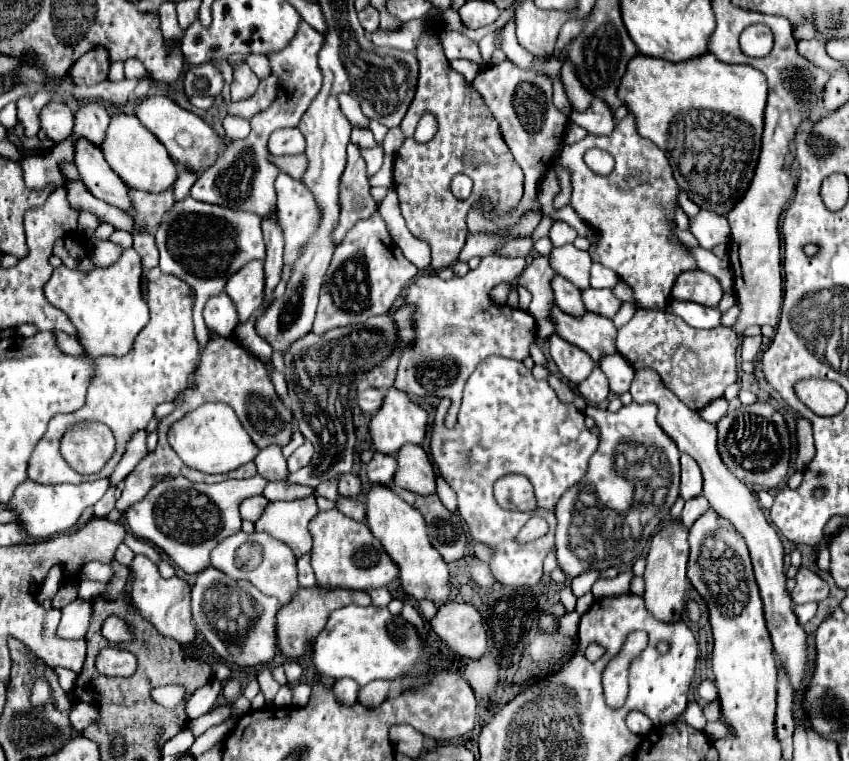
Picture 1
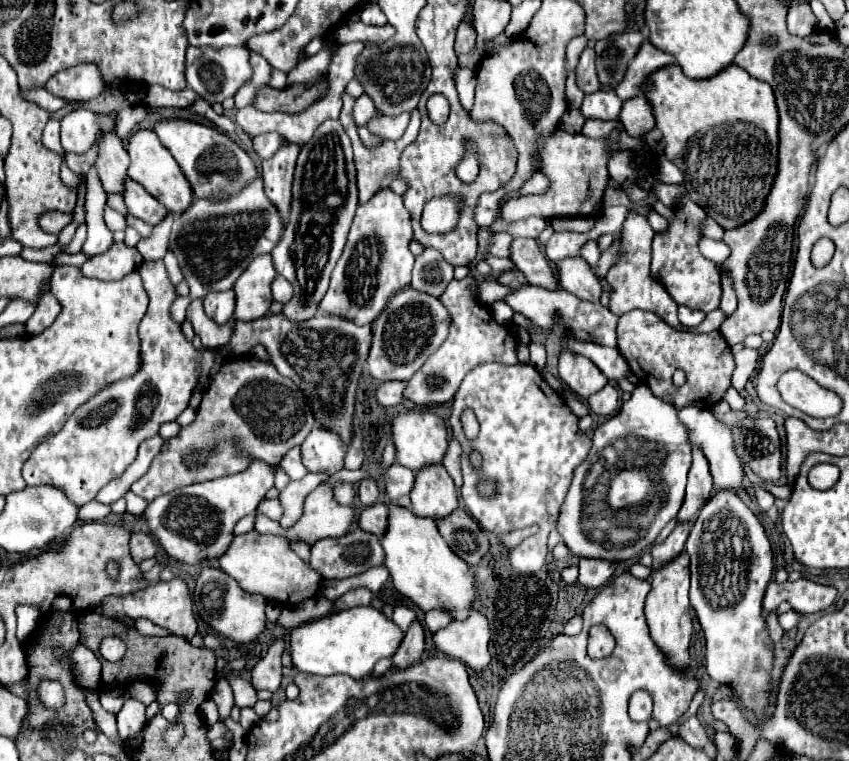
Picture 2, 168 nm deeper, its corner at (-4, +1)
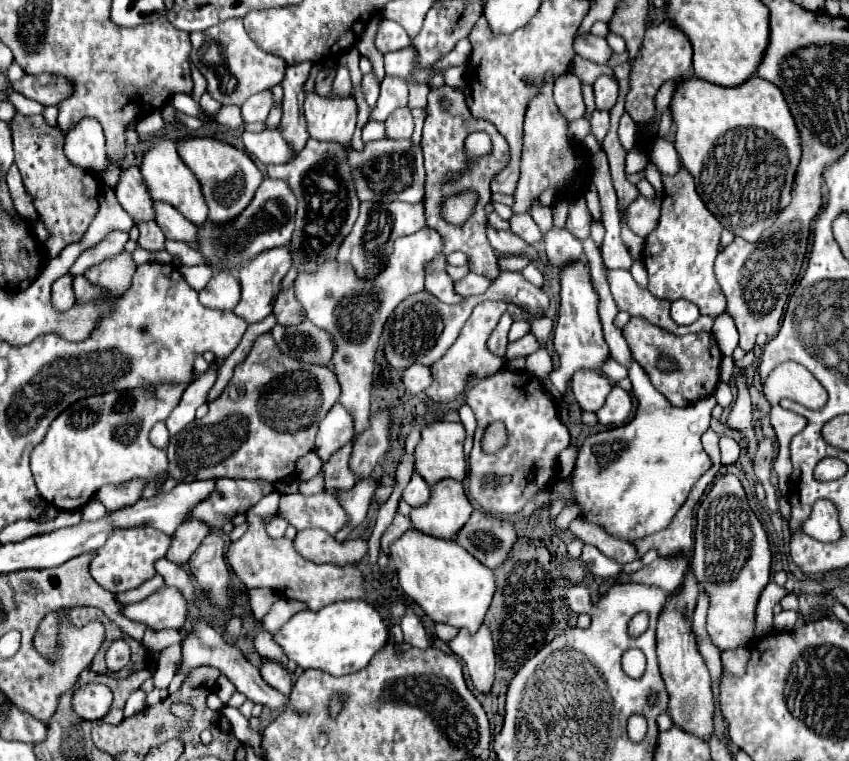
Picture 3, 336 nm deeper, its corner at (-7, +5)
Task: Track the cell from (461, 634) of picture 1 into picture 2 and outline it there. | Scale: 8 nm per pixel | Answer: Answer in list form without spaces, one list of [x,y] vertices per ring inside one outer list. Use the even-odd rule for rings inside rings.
[[[471,610],[465,620],[451,620],[445,630],[437,630],[433,642],[441,652],[465,662],[473,670],[485,670],[491,660],[489,622],[477,610]]]

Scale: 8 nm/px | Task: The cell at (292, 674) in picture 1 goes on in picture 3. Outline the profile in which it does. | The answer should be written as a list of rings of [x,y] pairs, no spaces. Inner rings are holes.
[[[278,598],[278,602],[274,602],[268,610],[268,614],[260,620],[260,626],[274,634],[280,626],[284,626],[296,612],[300,610],[306,610],[306,606],[302,602],[296,602],[296,600],[286,600],[286,598]]]

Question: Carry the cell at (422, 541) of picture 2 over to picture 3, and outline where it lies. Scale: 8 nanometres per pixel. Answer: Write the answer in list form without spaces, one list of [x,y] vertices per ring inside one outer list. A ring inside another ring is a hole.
[[[408,530],[392,544],[390,558],[396,564],[402,590],[426,612],[432,622],[444,622],[472,632],[482,626],[494,596],[494,574],[456,542]]]

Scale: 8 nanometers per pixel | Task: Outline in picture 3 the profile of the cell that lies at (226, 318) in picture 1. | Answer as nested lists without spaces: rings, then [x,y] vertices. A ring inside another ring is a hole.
[[[228,270],[214,272],[212,280],[200,290],[200,302],[206,308],[216,310],[234,310],[236,302],[240,302],[240,282]]]

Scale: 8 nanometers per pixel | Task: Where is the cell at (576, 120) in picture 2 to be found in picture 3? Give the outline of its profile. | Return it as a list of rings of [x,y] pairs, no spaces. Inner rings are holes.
[[[572,72],[560,74],[560,78],[554,80],[554,100],[558,110],[566,116],[566,120],[578,120],[586,112],[580,86],[582,82]]]

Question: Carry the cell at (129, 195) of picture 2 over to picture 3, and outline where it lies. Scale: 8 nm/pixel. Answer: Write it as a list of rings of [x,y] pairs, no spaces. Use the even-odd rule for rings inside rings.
[[[156,202],[154,208],[156,208],[156,222],[168,240],[176,240],[176,242],[184,242],[188,246],[196,246],[198,226],[188,222],[176,208],[172,208],[164,202]]]

